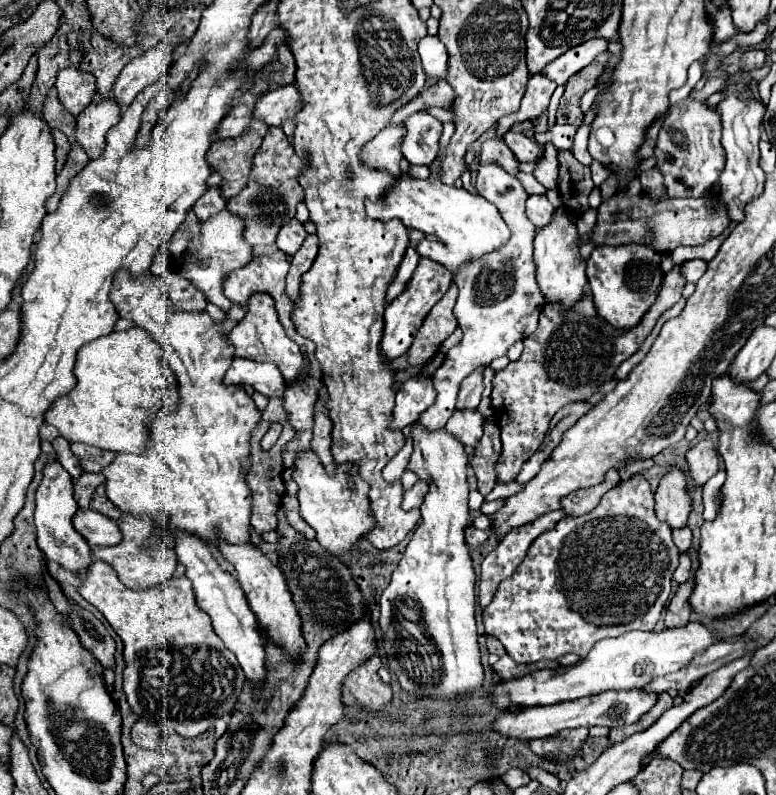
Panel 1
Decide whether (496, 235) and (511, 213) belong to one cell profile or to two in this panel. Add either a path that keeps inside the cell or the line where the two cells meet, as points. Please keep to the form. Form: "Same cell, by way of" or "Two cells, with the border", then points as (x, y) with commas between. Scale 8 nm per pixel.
Two cells, with the border (479, 257), (493, 253), (499, 246), (505, 245), (505, 242), (508, 242), (510, 238), (509, 227), (501, 218), (495, 206), (487, 200)

